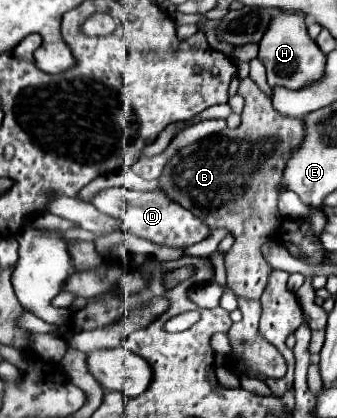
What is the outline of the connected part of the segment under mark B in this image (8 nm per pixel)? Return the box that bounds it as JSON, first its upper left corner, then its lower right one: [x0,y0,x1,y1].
[161,77,305,299]

